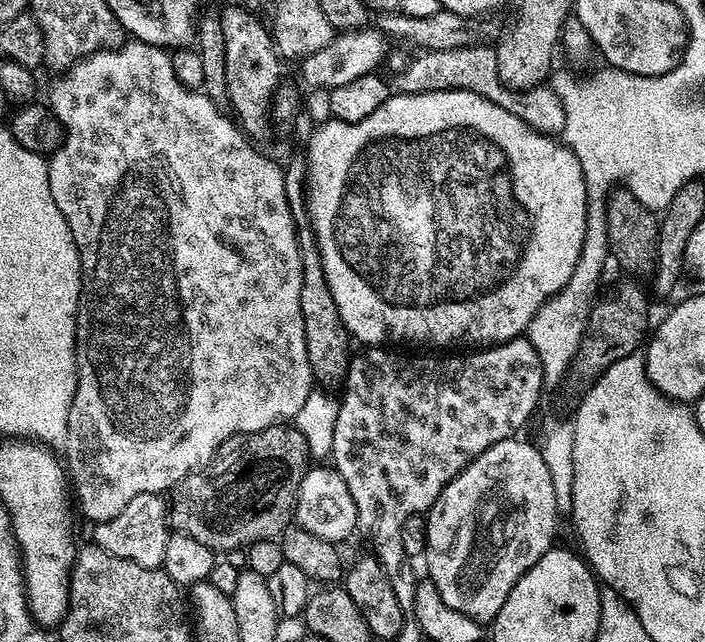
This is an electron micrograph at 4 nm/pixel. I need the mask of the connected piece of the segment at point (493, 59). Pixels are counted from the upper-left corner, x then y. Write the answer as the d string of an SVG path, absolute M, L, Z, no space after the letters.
M490 44L462 47L460 49L442 49L423 51L412 64L406 76L411 91L448 91L464 87L503 109L510 110L518 118L525 120L535 132L556 134L564 126L564 107L558 94L551 86L526 88L520 93L507 89L498 78L497 54Z

